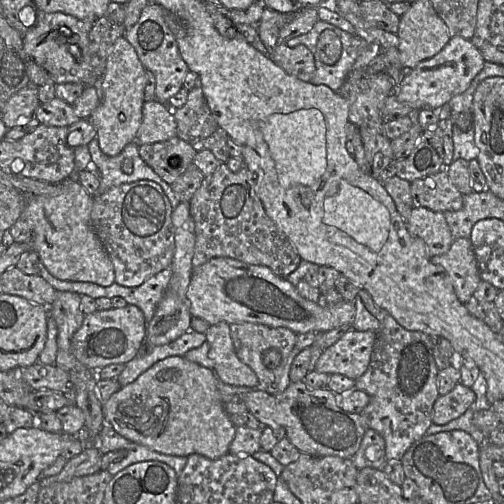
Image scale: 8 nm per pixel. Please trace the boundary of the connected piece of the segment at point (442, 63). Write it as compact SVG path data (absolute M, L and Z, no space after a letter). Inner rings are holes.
M451 37L445 47L433 57L423 60L416 67L407 69L393 93L398 100L415 111L423 108L439 110L454 96L463 93L485 63L479 49L470 39Z

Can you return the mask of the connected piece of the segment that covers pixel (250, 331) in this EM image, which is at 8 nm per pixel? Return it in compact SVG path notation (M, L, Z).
M250 322L231 324L230 330L238 358L255 372L260 383L268 386L269 394L281 394L272 391L275 382L274 370L287 363L290 353L295 348L298 333L286 327L272 328Z

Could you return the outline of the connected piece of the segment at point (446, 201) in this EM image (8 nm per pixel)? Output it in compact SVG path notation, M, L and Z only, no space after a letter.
M446 168L411 182L414 207L442 213L462 209L463 194L450 181Z

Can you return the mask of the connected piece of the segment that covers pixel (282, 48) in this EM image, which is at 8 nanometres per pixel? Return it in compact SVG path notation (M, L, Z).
M281 43L271 52L271 59L287 74L311 82L316 66L314 54L304 45L289 47Z

